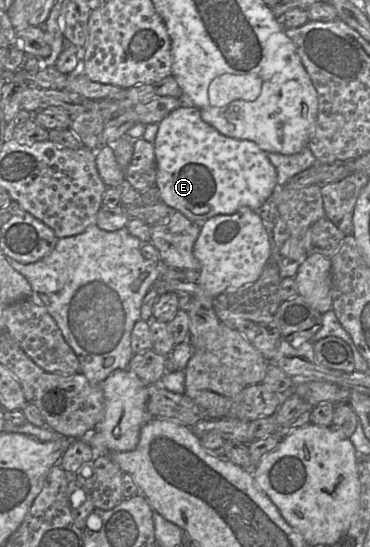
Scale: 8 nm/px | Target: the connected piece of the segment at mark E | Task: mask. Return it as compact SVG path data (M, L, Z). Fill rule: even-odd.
M180 106L159 122L154 141L156 184L161 200L189 220L202 224L217 215L230 215L241 207L257 211L271 196L277 185L277 172L267 153L256 143L221 134L201 118L195 106Z

